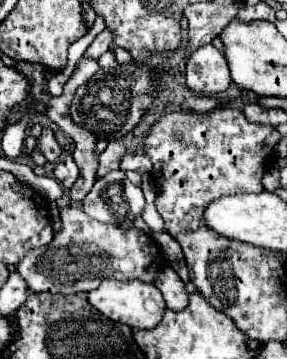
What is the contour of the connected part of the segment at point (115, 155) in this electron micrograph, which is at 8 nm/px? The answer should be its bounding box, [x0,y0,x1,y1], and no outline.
[97,139,127,179]

